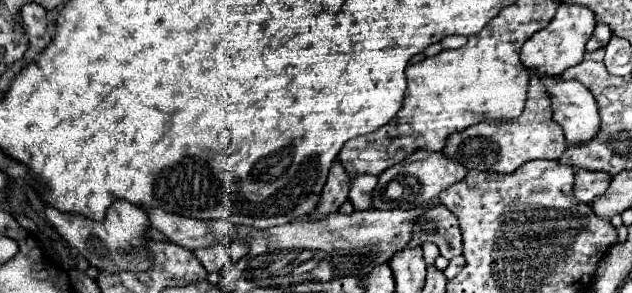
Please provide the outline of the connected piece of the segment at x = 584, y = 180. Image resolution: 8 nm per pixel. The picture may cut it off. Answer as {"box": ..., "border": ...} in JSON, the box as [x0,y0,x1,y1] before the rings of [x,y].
{"box":[574,168,610,204],"border":[[[578,168],[574,174],[574,196],[580,202],[590,204],[596,196],[604,194],[608,188],[610,176],[606,172],[592,172]]]}

